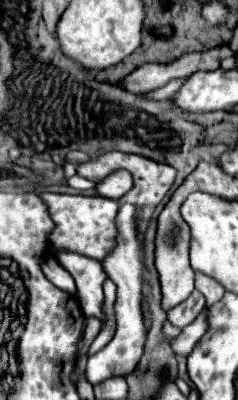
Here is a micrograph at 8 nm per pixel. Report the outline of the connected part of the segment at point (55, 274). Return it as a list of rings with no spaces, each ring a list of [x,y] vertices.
[[[47,256],[47,262],[43,262],[43,272],[55,286],[59,286],[61,290],[65,290],[69,294],[75,294],[75,282],[73,282],[71,274],[65,268],[61,268],[53,256]]]

